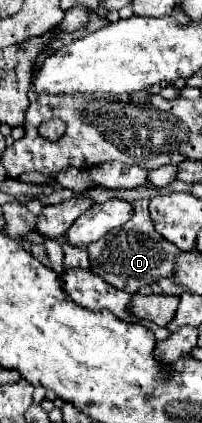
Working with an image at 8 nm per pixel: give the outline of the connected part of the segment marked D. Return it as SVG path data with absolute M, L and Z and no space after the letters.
M148 198L136 200L134 208L140 208L140 210L134 210L134 214L140 214L140 216L134 216L130 222L124 224L124 228L116 228L114 232L106 234L102 240L90 244L88 248L88 256L92 264L90 270L96 272L100 278L104 278L114 288L130 292L130 294L138 292L146 284L152 286L162 276L172 278L174 256L180 252L174 244L164 240L154 230L152 220L148 216Z

